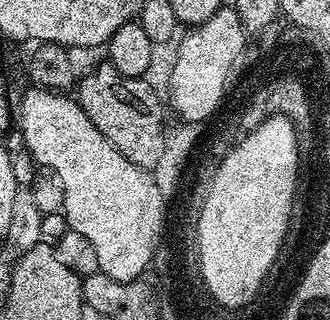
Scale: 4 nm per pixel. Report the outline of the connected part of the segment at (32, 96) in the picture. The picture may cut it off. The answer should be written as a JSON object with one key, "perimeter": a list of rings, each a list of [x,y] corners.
{"perimeter":[[[30,88],[21,98],[21,138],[29,149],[29,154],[41,166],[57,173],[61,181],[61,202],[65,205],[65,218],[69,226],[82,238],[89,242],[93,254],[97,257],[96,269],[100,273],[120,278],[132,277],[153,249],[157,239],[157,230],[161,217],[165,215],[166,203],[160,200],[153,183],[145,174],[133,169],[123,156],[109,141],[91,124],[87,112],[83,112],[76,97],[65,92],[42,88]]]}

